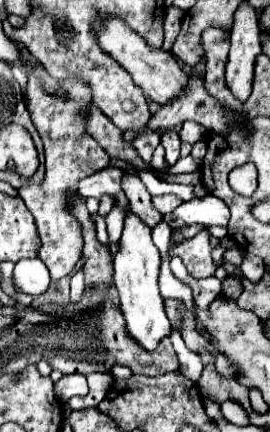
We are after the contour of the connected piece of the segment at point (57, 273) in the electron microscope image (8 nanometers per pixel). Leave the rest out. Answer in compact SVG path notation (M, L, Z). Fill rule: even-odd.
M30 75L28 81L28 111L32 115L32 121L42 137L44 149L46 149L46 177L40 185L32 187L20 187L18 195L24 199L26 207L36 219L42 247L38 249L38 257L46 263L52 281L60 281L62 277L70 275L74 265L78 263L82 255L82 235L80 235L80 223L64 211L64 203L68 197L68 191L76 193L76 183L82 177L88 177L96 169L102 169L108 165L110 157L108 153L94 141L86 129L86 109L90 107L90 95L88 87L80 83L80 79L68 79L68 83L60 83L68 91L68 99L58 99L42 91L40 83Z

